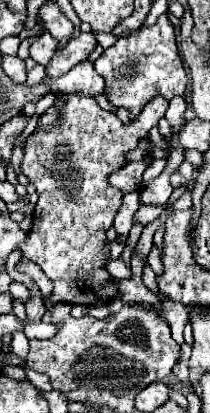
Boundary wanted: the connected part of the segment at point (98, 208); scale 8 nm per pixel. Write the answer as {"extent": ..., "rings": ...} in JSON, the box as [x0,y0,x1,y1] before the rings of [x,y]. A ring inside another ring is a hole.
{"extent":[19,96,169,306],"rings":[[[67,96],[63,112],[55,112],[51,106],[37,122],[35,134],[25,142],[25,158],[23,158],[23,174],[37,186],[39,202],[35,204],[33,212],[33,228],[27,234],[27,240],[19,246],[23,256],[31,258],[41,266],[45,276],[53,282],[51,302],[67,302],[67,304],[85,304],[85,306],[101,306],[109,298],[115,296],[115,280],[105,270],[105,260],[109,258],[109,246],[105,230],[113,224],[113,216],[121,206],[123,192],[109,186],[107,174],[115,172],[125,164],[125,152],[133,150],[137,146],[137,140],[143,138],[153,126],[157,126],[159,118],[165,116],[169,106],[169,100],[163,100],[163,96],[155,96],[147,106],[143,106],[143,112],[131,122],[129,126],[123,126],[121,120],[113,114],[103,110],[95,98],[87,96]],[[61,116],[61,126],[53,126],[55,118]]]}

